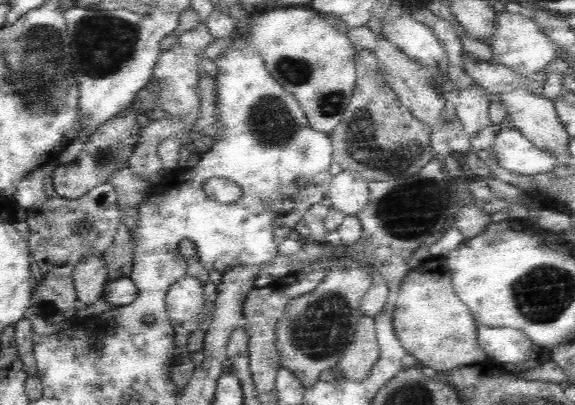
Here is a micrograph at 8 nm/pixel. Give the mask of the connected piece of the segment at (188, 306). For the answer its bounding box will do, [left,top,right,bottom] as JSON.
[165,274,205,327]

